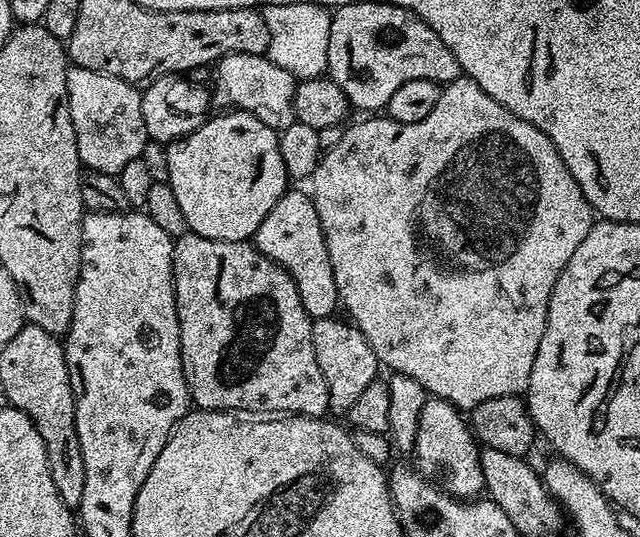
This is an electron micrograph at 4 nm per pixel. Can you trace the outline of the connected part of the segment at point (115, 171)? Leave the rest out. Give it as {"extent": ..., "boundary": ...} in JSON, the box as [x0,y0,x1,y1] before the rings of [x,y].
{"extent":[67,67,150,177],"boundary":[[[71,67],[67,71],[67,91],[82,166],[95,173],[117,177],[127,163],[140,158],[143,147],[150,140],[143,123],[142,90],[132,81]]]}

